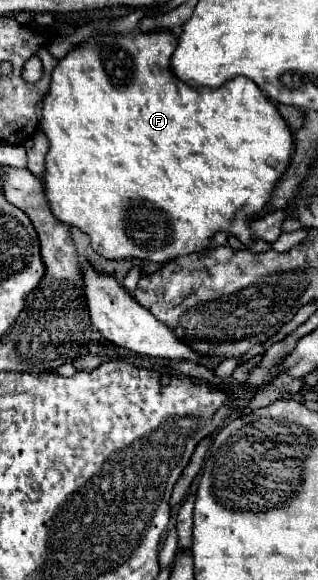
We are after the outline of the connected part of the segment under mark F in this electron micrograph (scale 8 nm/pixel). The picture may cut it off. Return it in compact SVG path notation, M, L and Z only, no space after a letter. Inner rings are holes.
M110 27L94 29L86 41L72 47L64 59L58 61L50 89L42 101L42 117L40 117L40 131L46 135L50 149L46 153L46 169L42 175L44 183L44 195L50 203L50 209L56 219L60 219L66 225L78 227L90 237L90 245L96 253L100 253L106 259L150 259L150 261L170 261L176 255L186 255L204 249L210 243L210 237L216 231L226 231L236 235L242 243L252 243L248 223L232 223L238 211L246 211L246 215L254 215L260 211L266 201L270 199L274 183L280 179L280 175L286 171L290 157L294 153L292 133L284 119L278 115L276 105L262 95L260 87L250 81L248 77L234 77L226 81L218 89L210 87L190 87L182 83L170 69L172 53L176 51L178 39L170 31L156 29L156 31L138 31L134 35L122 35Z

